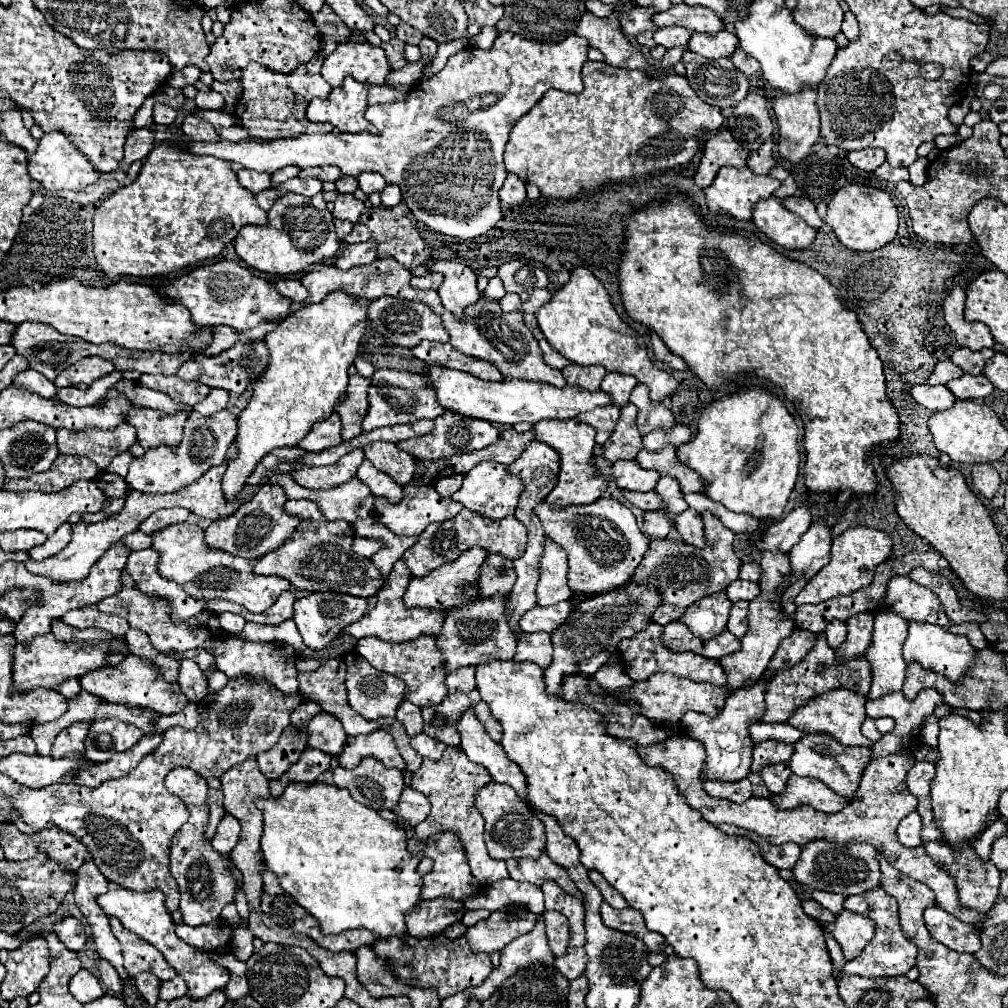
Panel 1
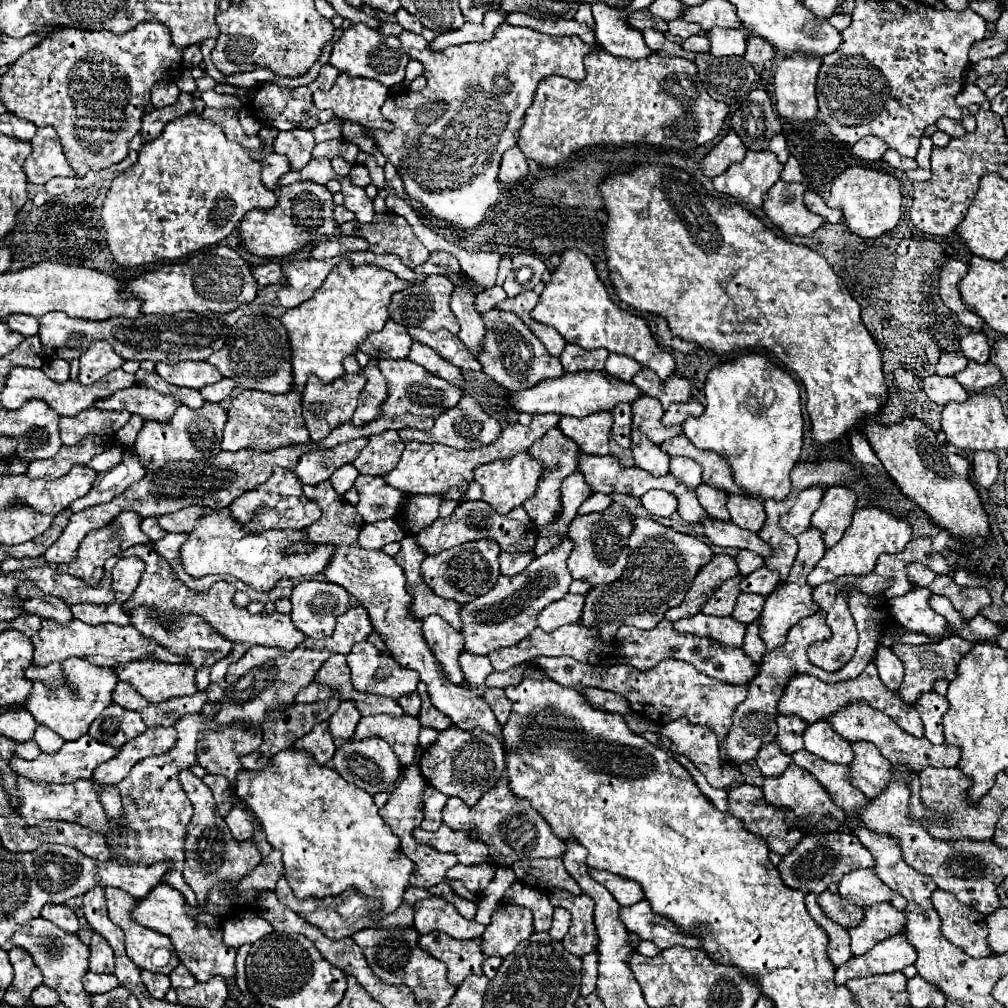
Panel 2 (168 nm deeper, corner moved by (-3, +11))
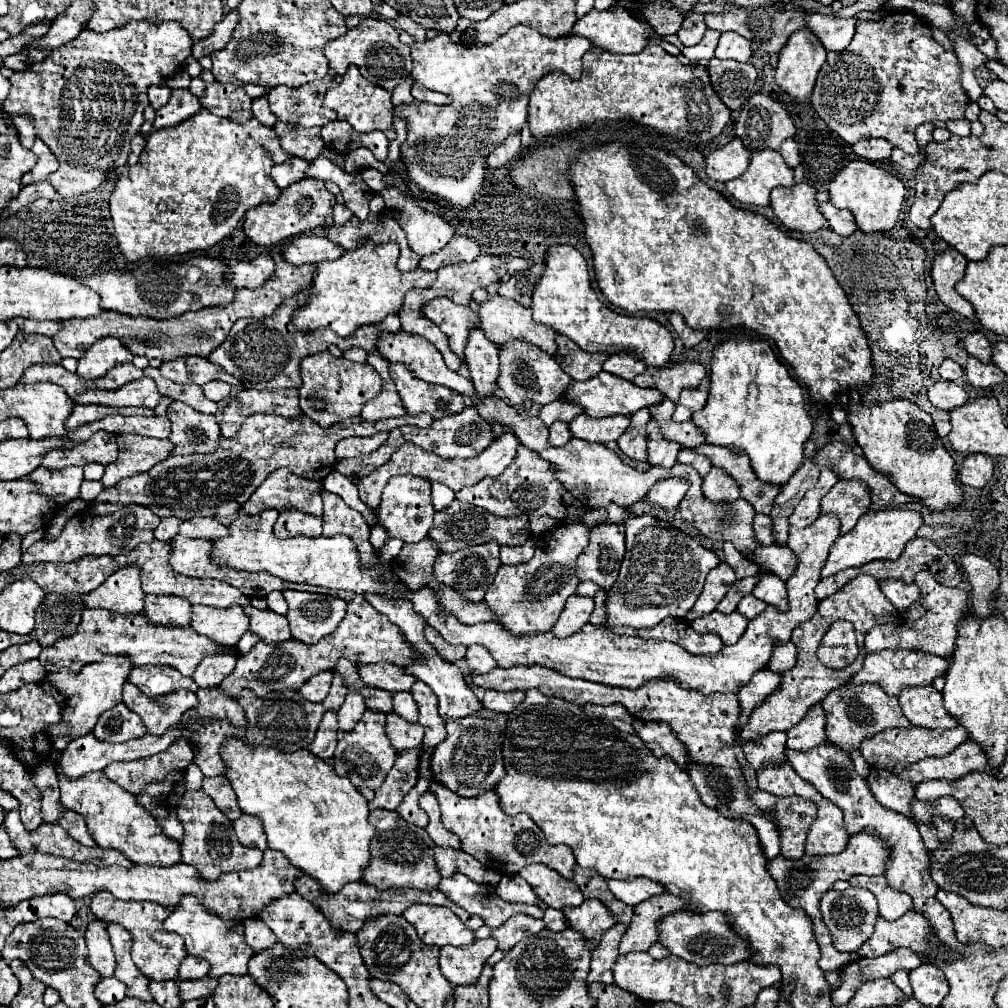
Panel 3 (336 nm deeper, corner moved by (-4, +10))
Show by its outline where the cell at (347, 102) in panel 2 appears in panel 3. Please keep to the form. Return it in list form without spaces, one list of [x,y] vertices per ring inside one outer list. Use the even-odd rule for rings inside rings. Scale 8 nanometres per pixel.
[[[349,66],[343,82],[329,90],[325,94],[325,108],[331,108],[337,112],[337,120],[345,120],[353,126],[353,130],[357,132],[373,132],[379,130],[383,134],[387,134],[387,140],[395,140],[395,130],[393,130],[393,104],[391,104],[391,92],[371,84],[369,80],[365,80],[357,66]]]

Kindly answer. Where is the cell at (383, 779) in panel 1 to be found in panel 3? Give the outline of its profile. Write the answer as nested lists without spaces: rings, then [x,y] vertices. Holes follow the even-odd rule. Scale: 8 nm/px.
[[[365,710],[357,726],[351,732],[343,734],[343,738],[337,742],[333,766],[335,766],[335,772],[339,776],[349,778],[353,786],[367,786],[371,790],[377,790],[383,784],[387,772],[393,768],[395,756],[397,752],[393,750],[385,734],[385,714],[377,710]]]

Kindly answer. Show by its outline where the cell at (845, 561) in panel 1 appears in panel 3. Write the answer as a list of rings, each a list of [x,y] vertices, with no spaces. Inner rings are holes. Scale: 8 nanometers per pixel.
[[[887,508],[887,510],[877,510],[877,512],[867,512],[859,518],[857,526],[839,536],[837,542],[831,546],[827,564],[821,570],[821,576],[829,576],[835,572],[841,572],[849,566],[861,566],[871,560],[897,560],[909,540],[915,538],[917,530],[921,528],[923,518],[917,510],[907,510],[907,508]]]

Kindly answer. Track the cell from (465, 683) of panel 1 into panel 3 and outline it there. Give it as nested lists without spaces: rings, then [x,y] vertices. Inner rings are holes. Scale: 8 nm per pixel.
[[[469,646],[465,660],[467,660],[469,670],[477,670],[477,672],[483,672],[483,674],[497,666],[493,656],[483,646]]]

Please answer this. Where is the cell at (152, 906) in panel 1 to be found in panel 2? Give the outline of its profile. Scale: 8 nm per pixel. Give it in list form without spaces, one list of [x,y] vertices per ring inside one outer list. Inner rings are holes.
[[[160,883],[146,897],[136,899],[136,905],[132,909],[132,919],[148,929],[168,935],[180,963],[186,965],[188,971],[198,981],[208,981],[214,975],[232,979],[236,975],[236,967],[234,967],[236,949],[226,947],[222,943],[222,929],[204,929],[204,925],[196,925],[194,917],[188,917],[184,913],[184,903],[186,901],[184,901],[182,893],[178,893],[174,887],[170,887],[166,883]]]

